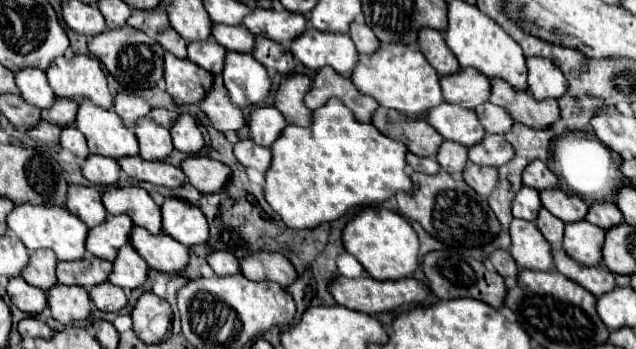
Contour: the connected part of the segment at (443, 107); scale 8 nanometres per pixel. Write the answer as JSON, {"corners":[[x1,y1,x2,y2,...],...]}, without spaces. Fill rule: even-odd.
{"corners":[[442,102,428,110,428,124,438,130,444,140,458,142,466,148,478,144,484,138,484,128,474,110]]}

